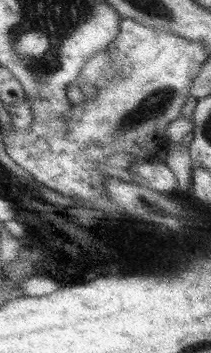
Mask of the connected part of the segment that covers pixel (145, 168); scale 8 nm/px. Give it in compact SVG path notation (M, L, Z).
M145 161L140 165L132 166L131 170L138 175L135 184L139 186L162 193L176 192L178 180L175 173L164 162Z

